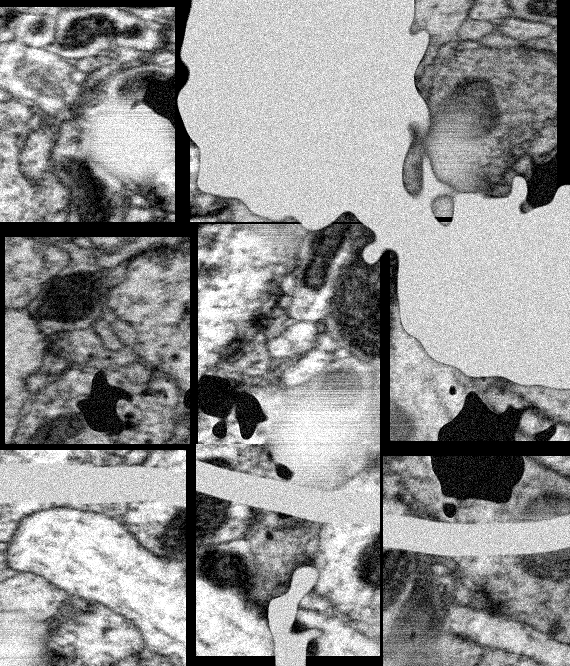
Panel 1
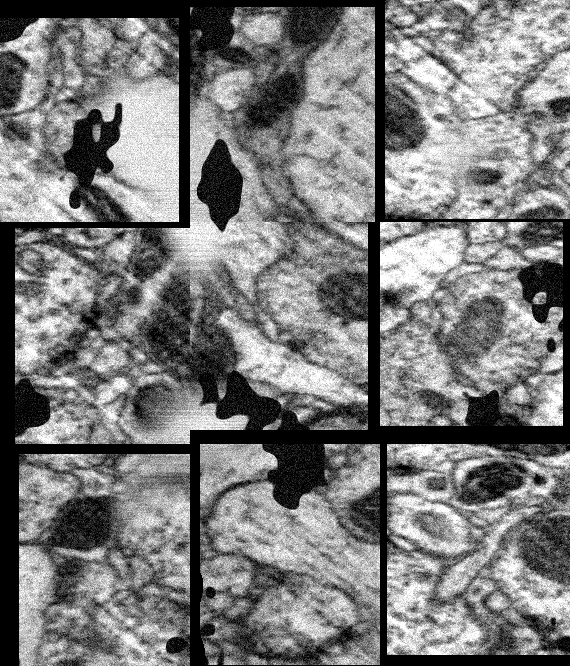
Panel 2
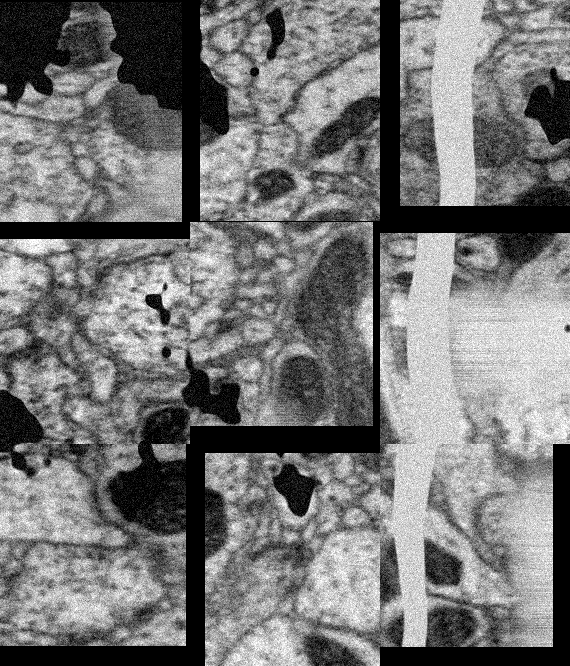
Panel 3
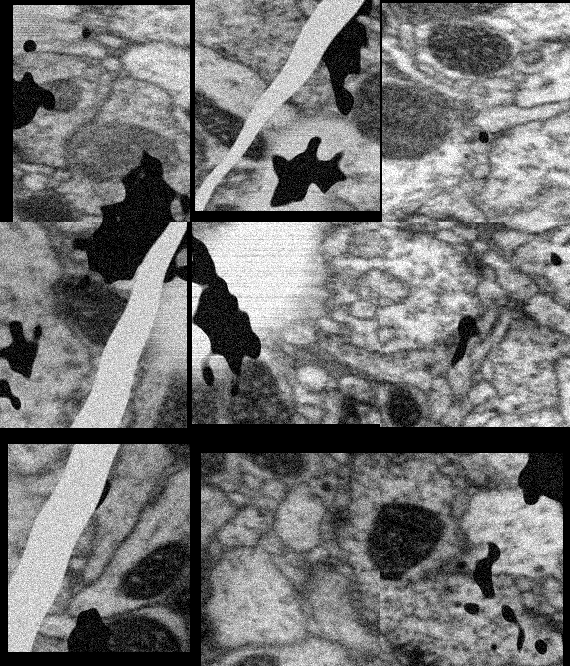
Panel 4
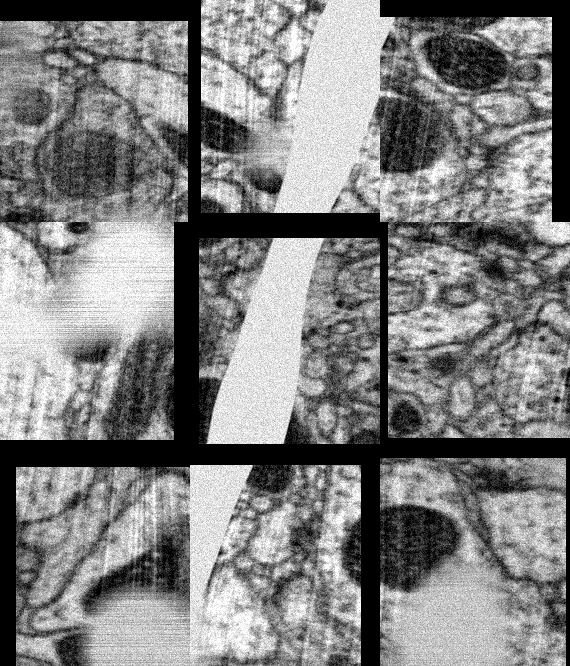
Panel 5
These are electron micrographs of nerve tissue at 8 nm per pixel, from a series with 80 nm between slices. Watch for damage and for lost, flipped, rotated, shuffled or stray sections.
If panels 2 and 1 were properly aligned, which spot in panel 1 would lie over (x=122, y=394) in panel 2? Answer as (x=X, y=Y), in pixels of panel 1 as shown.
(x=306, y=378)

